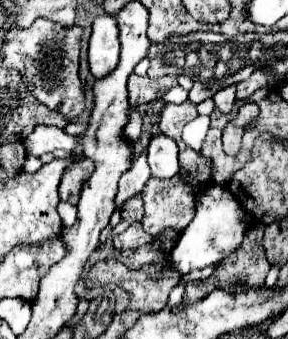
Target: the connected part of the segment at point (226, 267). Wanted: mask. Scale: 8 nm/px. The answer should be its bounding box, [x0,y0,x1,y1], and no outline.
[183,225,271,305]

